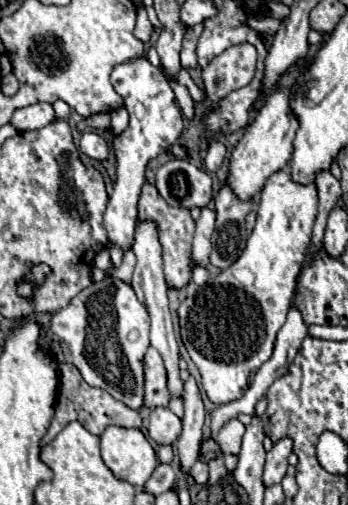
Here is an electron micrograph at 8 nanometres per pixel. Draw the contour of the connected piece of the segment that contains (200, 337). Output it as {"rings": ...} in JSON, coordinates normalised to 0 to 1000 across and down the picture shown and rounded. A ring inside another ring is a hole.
{"rings":[[[828,337],[782,345],[753,380],[736,448],[695,507],[586,566],[534,586],[511,610],[523,677],[569,725],[580,768],[615,800],[684,792],[736,733],[776,709],[782,685],[879,515],[908,436],[914,380],[902,364],[856,364]]]}

